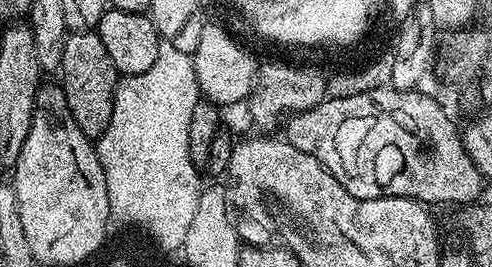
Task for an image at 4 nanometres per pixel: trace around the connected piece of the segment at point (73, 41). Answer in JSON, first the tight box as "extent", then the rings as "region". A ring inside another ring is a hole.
{"extent":[58,29,118,138],"region":[[[91,29],[69,32],[58,73],[59,76],[64,76],[62,78],[64,94],[66,103],[70,103],[74,123],[78,123],[78,127],[82,127],[82,131],[88,137],[100,138],[106,131],[107,125],[111,123],[118,82],[114,59],[110,59],[110,54],[106,51],[100,36]]]}

